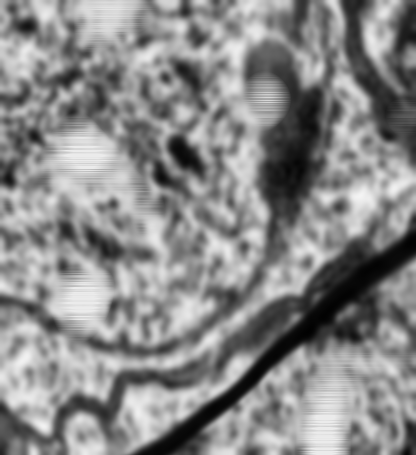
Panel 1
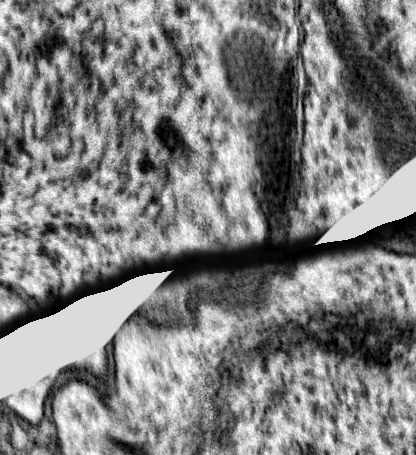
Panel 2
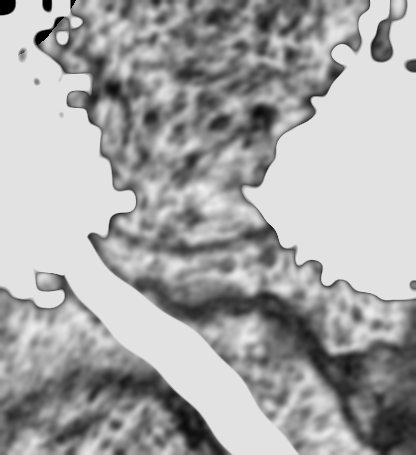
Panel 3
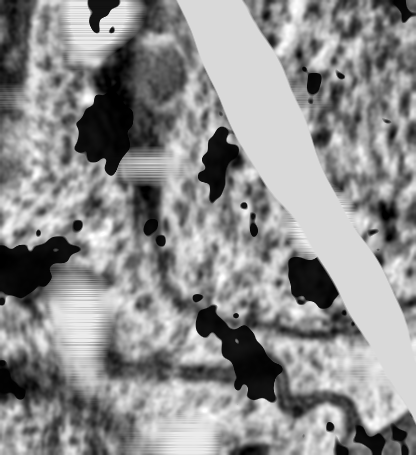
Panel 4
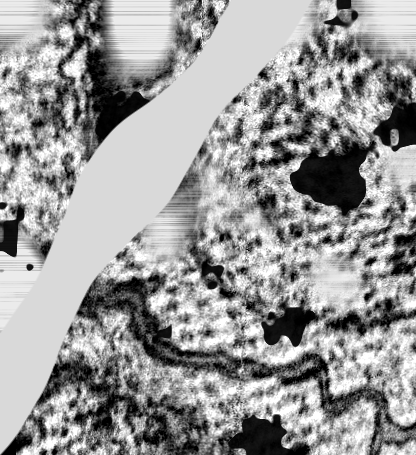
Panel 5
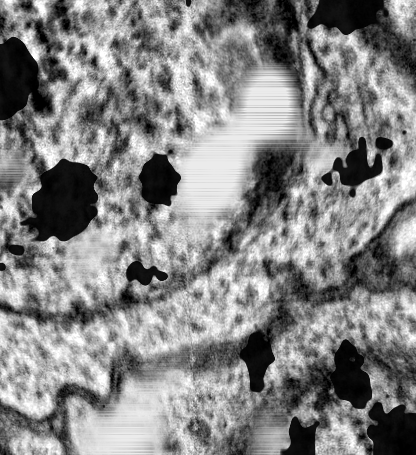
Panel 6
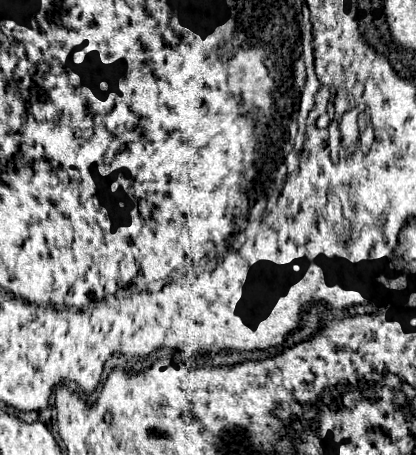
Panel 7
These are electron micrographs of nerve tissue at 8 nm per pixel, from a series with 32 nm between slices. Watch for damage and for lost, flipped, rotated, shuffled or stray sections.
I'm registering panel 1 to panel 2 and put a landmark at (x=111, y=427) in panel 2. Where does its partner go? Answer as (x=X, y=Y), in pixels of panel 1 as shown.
(x=109, y=451)

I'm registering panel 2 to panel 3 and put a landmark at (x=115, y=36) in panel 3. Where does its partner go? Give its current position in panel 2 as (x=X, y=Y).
(x=11, y=208)

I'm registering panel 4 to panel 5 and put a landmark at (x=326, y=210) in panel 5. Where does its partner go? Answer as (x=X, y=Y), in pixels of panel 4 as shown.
(x=273, y=212)

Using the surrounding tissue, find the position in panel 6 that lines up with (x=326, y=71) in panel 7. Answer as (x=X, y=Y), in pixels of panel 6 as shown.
(x=325, y=55)

